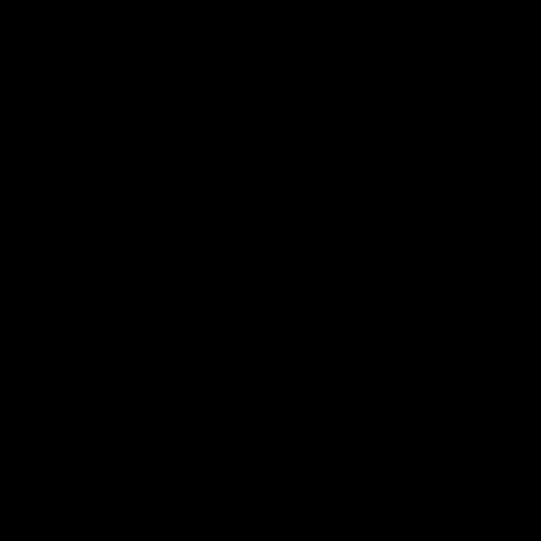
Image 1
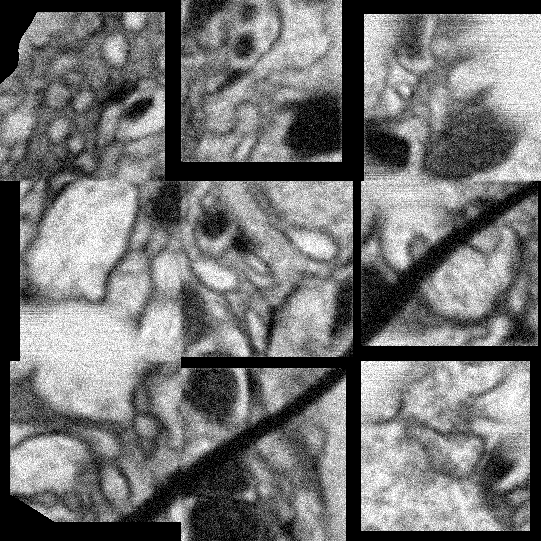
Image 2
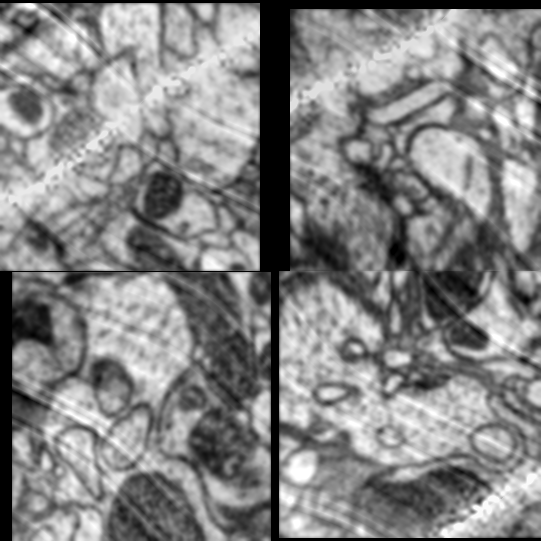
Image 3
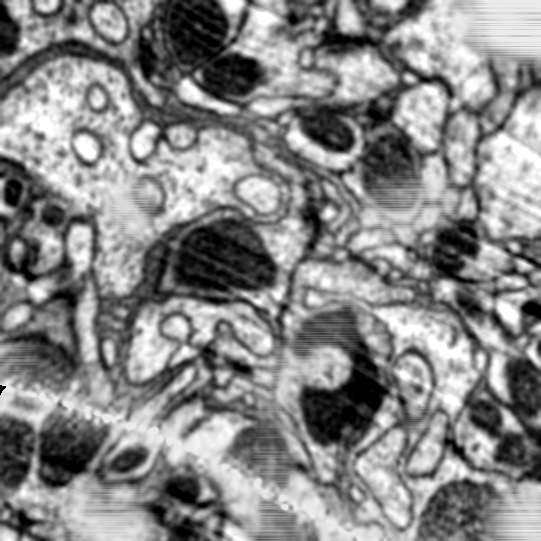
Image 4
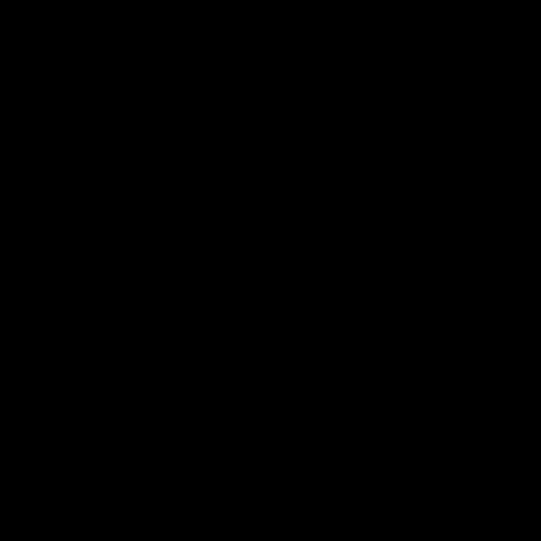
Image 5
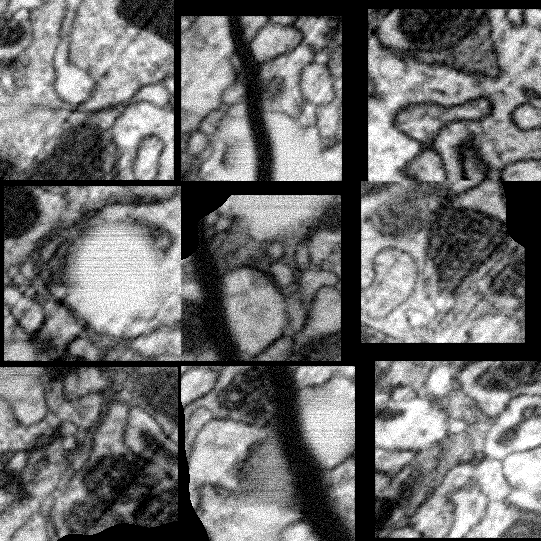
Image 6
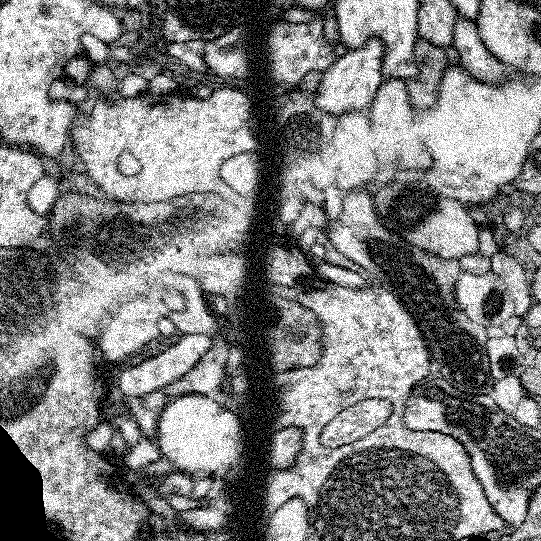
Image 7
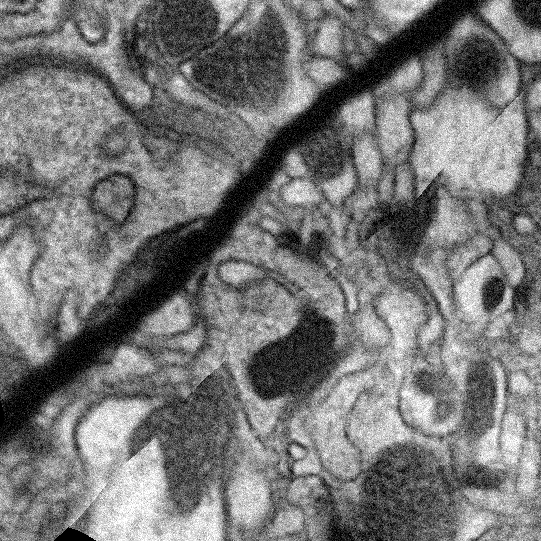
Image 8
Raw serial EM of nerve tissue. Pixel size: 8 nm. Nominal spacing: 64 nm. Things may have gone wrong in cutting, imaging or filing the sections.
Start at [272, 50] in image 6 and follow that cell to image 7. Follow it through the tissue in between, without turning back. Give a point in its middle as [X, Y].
[351, 130]

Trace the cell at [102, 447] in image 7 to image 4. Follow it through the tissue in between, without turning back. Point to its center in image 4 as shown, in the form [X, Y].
[134, 458]

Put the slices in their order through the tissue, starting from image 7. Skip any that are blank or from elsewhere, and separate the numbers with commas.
7, 3, 4, 8, 2, 6

